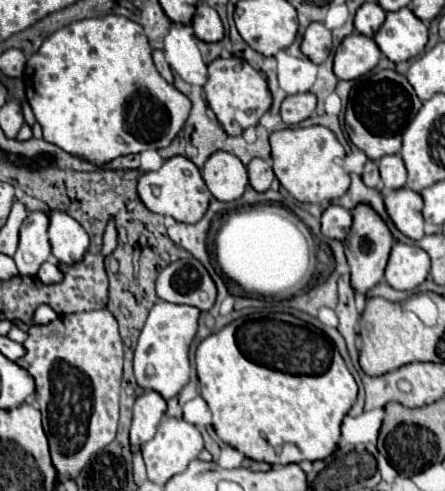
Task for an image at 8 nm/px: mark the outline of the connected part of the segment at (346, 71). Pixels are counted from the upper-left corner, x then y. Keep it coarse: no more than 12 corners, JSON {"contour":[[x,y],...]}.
{"contour":[[349,34],[335,52],[333,72],[355,80],[377,66],[373,38]]}

